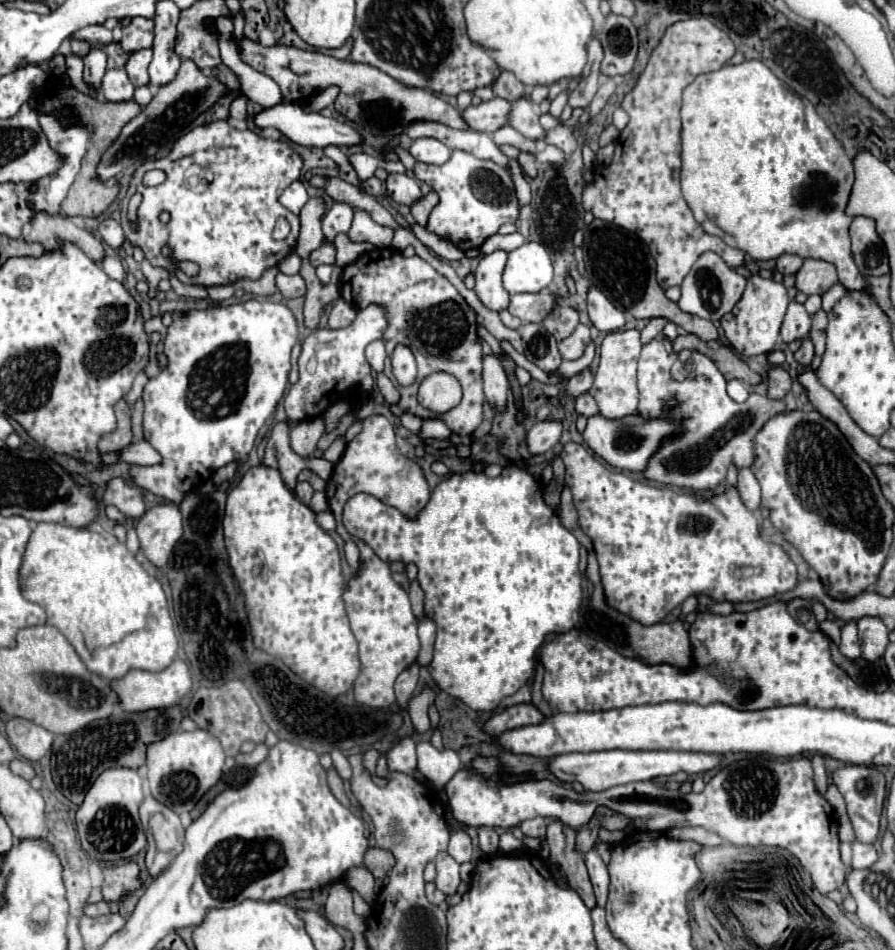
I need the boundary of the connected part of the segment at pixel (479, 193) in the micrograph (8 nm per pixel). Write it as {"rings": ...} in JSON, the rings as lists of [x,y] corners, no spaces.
{"rings":[[[453,151],[451,159],[443,165],[419,163],[415,167],[415,175],[439,195],[439,205],[431,211],[427,229],[455,245],[471,241],[473,249],[479,249],[481,243],[497,233],[503,223],[515,223],[519,217],[511,175],[505,167],[493,161],[477,159],[465,151]]]}

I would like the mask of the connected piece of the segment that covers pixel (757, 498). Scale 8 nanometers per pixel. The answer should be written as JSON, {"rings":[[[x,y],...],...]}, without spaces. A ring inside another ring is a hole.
{"rings":[[[739,469],[739,495],[751,511],[761,505],[761,487],[751,469]]]}

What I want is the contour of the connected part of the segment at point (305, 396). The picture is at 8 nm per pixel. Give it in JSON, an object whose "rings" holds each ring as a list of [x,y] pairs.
{"rings":[[[375,303],[359,309],[355,321],[345,329],[315,329],[301,345],[299,379],[289,387],[289,393],[285,395],[285,411],[289,423],[307,421],[325,413],[329,405],[333,405],[357,387],[361,387],[365,393],[371,393],[371,365],[367,363],[363,351],[371,341],[381,339],[385,329],[387,313],[381,305]]]}

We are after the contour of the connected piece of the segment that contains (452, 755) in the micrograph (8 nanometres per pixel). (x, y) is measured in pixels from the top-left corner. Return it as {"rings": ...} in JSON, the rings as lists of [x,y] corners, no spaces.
{"rings":[[[429,741],[417,743],[417,767],[419,773],[433,783],[437,791],[445,789],[449,779],[461,769],[461,761],[455,751],[437,751]]]}

